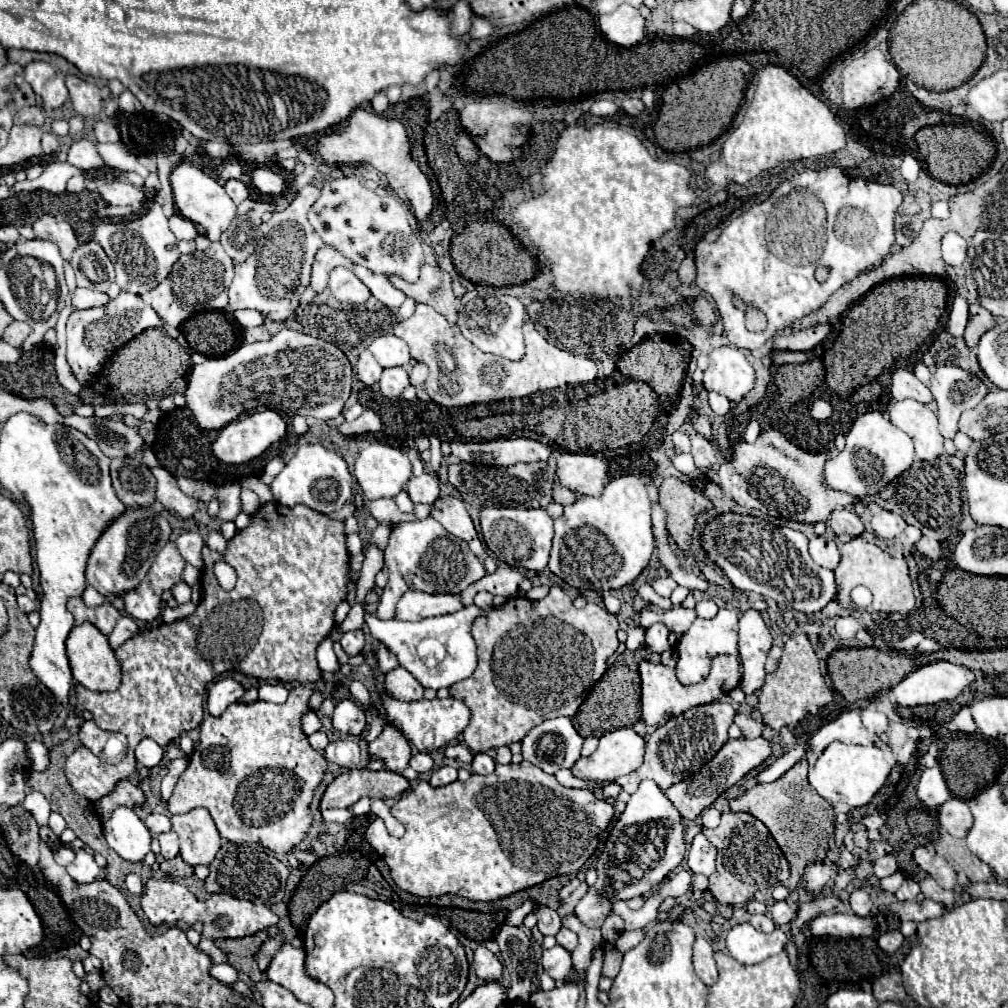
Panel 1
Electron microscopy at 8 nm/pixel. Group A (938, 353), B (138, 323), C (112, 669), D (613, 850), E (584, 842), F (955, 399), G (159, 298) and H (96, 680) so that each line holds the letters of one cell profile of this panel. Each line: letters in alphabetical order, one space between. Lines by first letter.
A
B
C H
D
E
F
G

